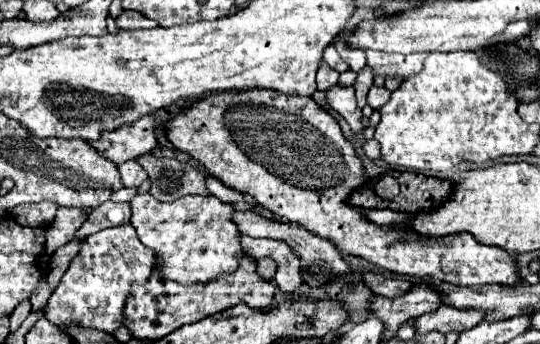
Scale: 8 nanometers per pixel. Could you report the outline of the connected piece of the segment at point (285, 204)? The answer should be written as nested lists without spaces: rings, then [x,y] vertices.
[[[275,90],[211,94],[187,108],[183,114],[175,116],[167,124],[167,138],[177,150],[183,150],[191,154],[191,158],[199,160],[205,166],[205,170],[211,176],[219,178],[223,184],[239,192],[251,194],[257,204],[281,216],[283,220],[297,222],[315,236],[331,240],[339,250],[361,256],[363,260],[383,270],[401,276],[415,276],[421,280],[425,280],[425,276],[431,276],[429,280],[435,282],[451,282],[463,286],[483,286],[495,282],[511,286],[519,282],[513,256],[497,246],[479,244],[473,234],[463,232],[449,234],[443,238],[427,238],[415,234],[415,230],[411,228],[379,226],[375,222],[369,222],[363,208],[349,204],[351,192],[363,186],[363,182],[367,182],[361,160],[355,148],[343,138],[337,120],[329,112],[321,110],[309,96],[289,96],[279,94]]]

